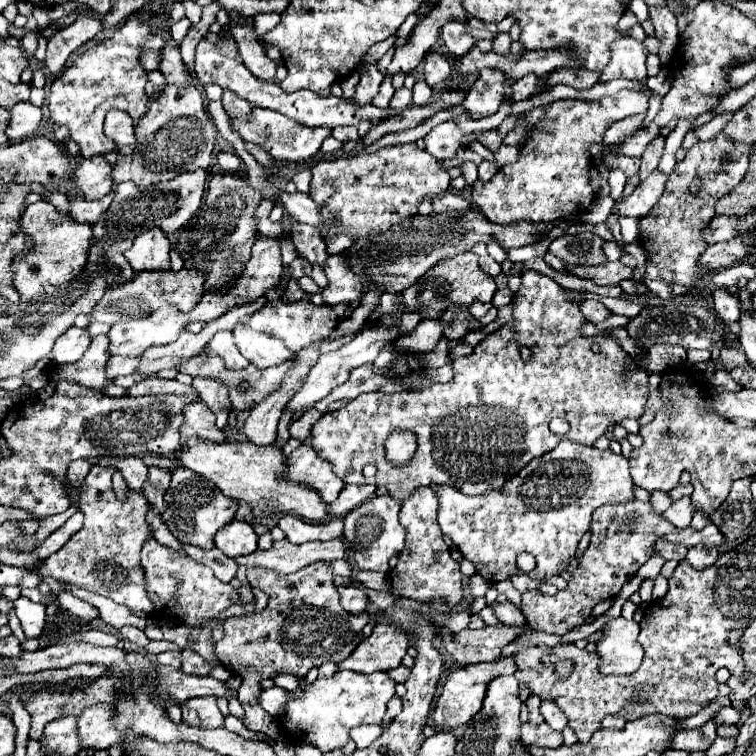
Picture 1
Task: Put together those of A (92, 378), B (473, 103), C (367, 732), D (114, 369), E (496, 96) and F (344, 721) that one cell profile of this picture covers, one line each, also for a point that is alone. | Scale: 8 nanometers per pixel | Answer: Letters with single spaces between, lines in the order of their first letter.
A
B E
C
D
F

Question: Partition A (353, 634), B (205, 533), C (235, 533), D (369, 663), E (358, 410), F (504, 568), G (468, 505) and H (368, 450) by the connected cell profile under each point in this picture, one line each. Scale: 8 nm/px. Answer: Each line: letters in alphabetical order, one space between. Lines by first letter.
A
B
C
D
E H
F G

